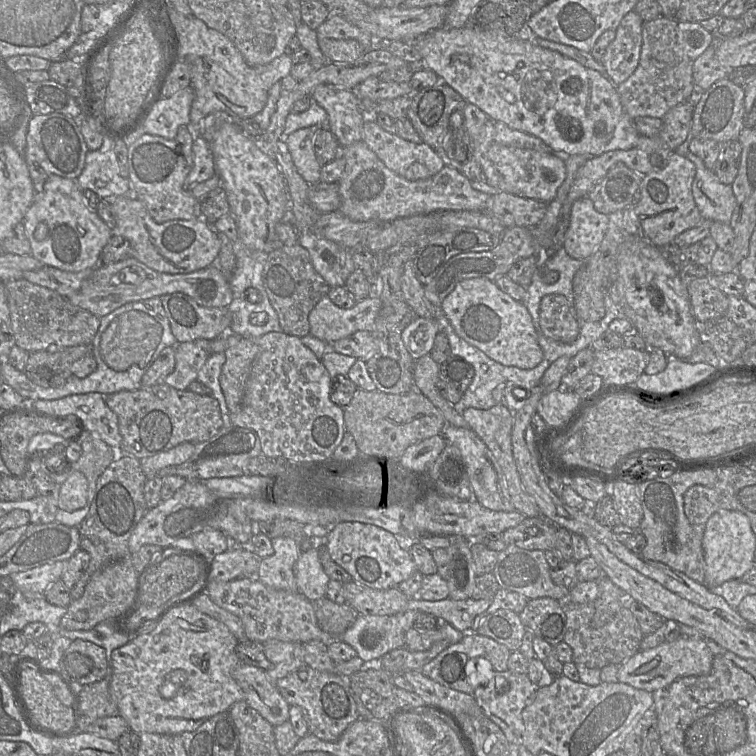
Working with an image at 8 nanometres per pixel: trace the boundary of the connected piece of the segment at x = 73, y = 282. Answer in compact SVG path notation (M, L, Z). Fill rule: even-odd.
M44 265L38 270L25 271L23 279L58 292L64 297L79 291L83 281L88 278L93 269L80 272L68 272Z

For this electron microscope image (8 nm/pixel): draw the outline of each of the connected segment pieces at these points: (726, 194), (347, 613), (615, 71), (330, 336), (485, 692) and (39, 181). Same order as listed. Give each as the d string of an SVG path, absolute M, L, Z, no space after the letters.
M690 129L689 138L676 149L676 152L679 155L685 156L687 159L693 162L696 167L696 174L692 183L692 195L695 204L703 219L729 225L732 214L736 207L736 198L734 196L732 187L731 185L723 184L715 175L713 170L707 169L703 161L689 151L688 145L691 138Z
M327 597L311 601L321 630L332 637L340 637L353 625L359 613L347 603L337 604Z
M636 12L626 14L615 30L615 39L600 60L616 86L627 80L639 64L644 23Z
M325 295L309 313L310 334L326 343L333 343L356 331L372 332L381 307L379 297L368 296L357 301L353 307L344 309Z
M474 657L466 663L466 676L468 683L474 689L473 696L484 714L487 717L493 715L499 718L516 736L521 738L525 731L522 711L535 700L538 689L528 675L516 673L509 669L505 672L497 672L487 659Z
M62 113L35 114L29 121L25 160L35 194L43 190L50 175L77 179L85 166L88 147L79 128L79 121Z

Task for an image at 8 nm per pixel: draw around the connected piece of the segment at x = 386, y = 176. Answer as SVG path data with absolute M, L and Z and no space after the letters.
M362 140L340 148L339 156L344 158L345 168L337 182L341 199L338 210L354 222L391 222L437 211L485 211L491 197L475 190L467 177L446 165L429 178L407 180L387 168Z

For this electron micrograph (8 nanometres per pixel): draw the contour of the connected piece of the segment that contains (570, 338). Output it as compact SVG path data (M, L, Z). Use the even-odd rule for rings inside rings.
M549 294L540 301L539 323L542 333L550 340L570 344L579 336L579 320L566 297Z

